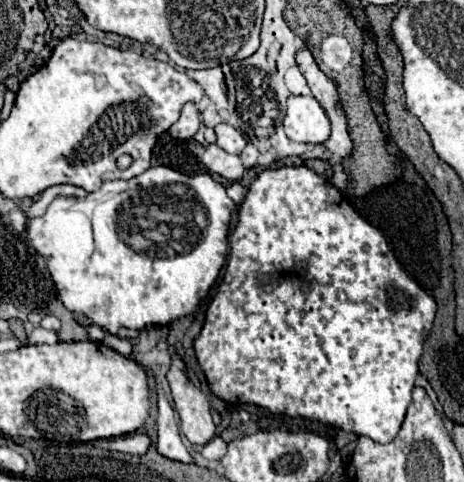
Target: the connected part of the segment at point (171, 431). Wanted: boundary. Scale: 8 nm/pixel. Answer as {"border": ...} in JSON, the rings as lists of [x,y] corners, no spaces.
{"border":[[[156,387],[158,391],[158,441],[156,441],[156,449],[160,455],[174,459],[174,461],[182,461],[182,463],[192,463],[192,455],[186,451],[182,439],[180,439],[180,431],[178,431],[178,423],[174,417],[174,409],[170,407],[170,403],[164,397],[162,387]]]}

